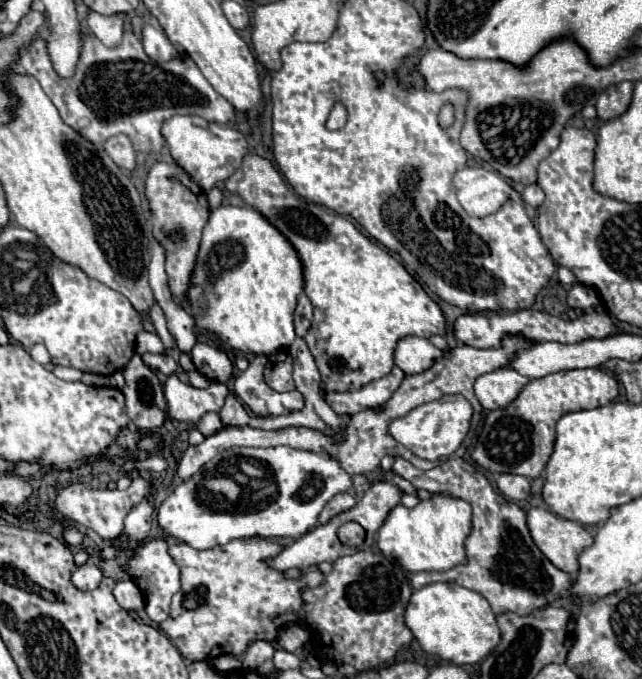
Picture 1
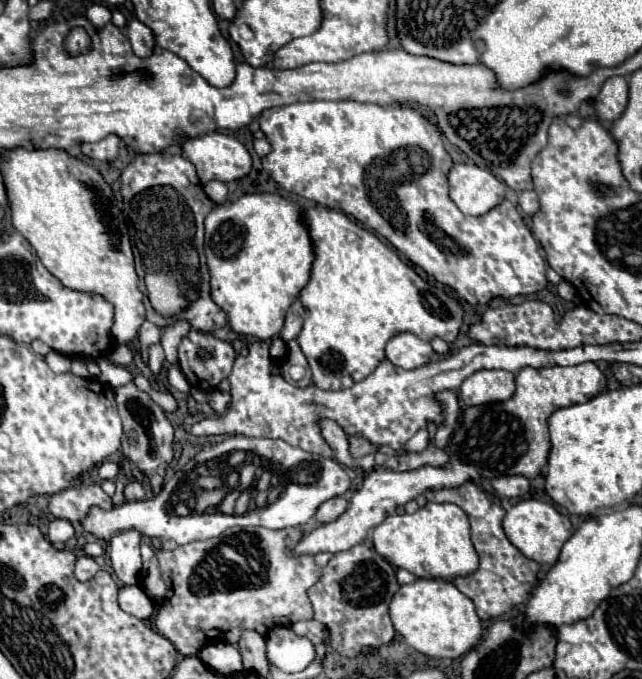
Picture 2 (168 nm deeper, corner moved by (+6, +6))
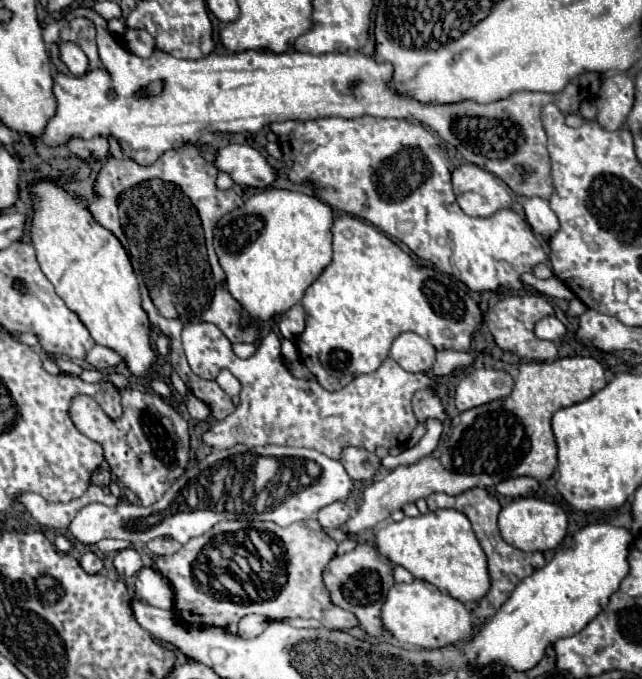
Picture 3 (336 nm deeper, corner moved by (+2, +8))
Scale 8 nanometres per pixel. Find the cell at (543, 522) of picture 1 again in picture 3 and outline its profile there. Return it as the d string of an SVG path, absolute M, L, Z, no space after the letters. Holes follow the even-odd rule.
M516 498L508 506L502 508L498 516L498 526L500 526L502 538L510 546L522 552L546 552L560 546L562 538L566 536L568 516L560 506L552 502L546 502L540 498Z

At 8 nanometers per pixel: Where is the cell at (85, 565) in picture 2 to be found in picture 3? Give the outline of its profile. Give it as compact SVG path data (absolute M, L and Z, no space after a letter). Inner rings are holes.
M86 552L86 554L82 556L82 560L80 560L80 566L82 566L88 574L98 574L98 572L102 572L102 568L104 568L102 560L100 560L94 552Z

